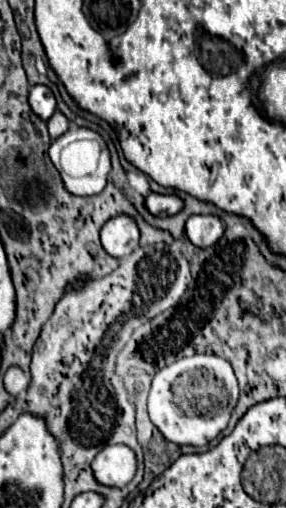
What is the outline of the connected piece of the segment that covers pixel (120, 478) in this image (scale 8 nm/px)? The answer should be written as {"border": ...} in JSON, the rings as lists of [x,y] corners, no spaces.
{"border":[[[115,444],[109,448],[103,448],[93,458],[93,474],[95,480],[103,486],[115,486],[123,488],[127,486],[137,470],[137,460],[131,448],[123,444]]]}

